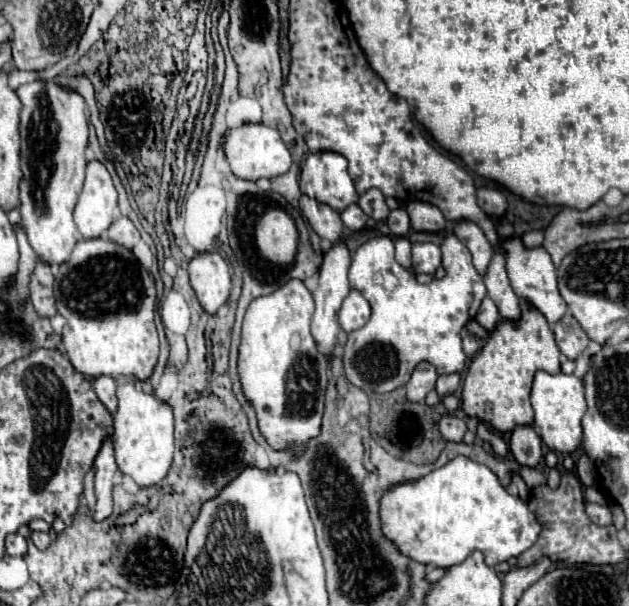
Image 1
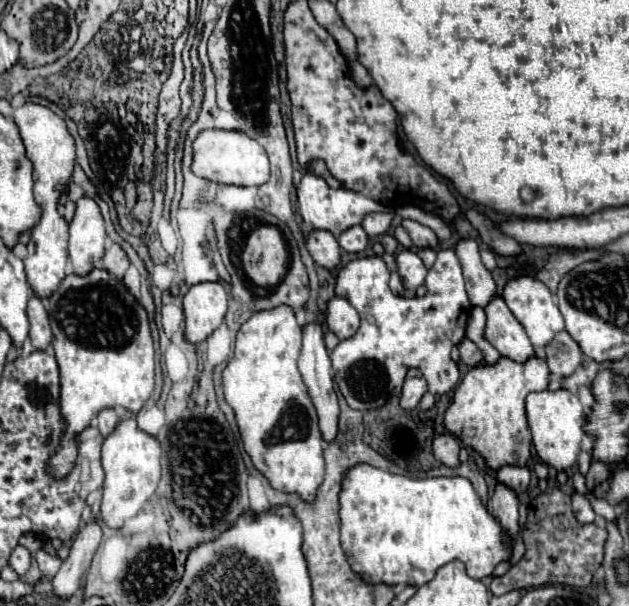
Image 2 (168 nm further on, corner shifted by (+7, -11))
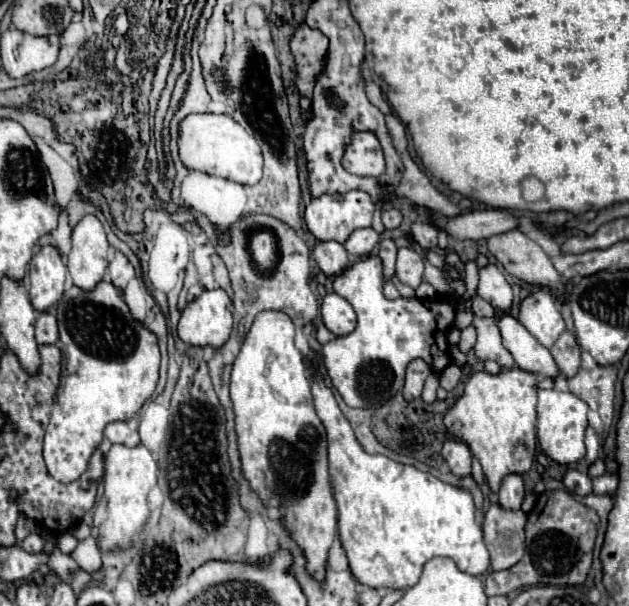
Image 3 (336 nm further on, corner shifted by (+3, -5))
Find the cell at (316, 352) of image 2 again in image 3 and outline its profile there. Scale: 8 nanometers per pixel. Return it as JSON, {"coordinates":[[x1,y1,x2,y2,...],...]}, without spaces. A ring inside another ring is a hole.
{"coordinates":[[318,373,312,379,312,395,316,413,328,433,330,481,334,483,334,499,338,505,338,537,354,579,372,589,408,589,418,583,422,565,438,555,450,557,464,573,486,573,490,567,490,555,482,539,482,527,476,525,476,507,470,493,442,483,432,473,424,473,414,465,392,461,386,455,368,455,358,443,350,423,344,419,332,391,322,383]]}

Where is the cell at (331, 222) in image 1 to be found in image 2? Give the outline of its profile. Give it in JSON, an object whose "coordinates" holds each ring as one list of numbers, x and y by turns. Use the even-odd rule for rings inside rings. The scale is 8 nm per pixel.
{"coordinates":[[314,229,306,239,306,247,312,259,326,269,334,269,340,263,340,245,330,231]]}

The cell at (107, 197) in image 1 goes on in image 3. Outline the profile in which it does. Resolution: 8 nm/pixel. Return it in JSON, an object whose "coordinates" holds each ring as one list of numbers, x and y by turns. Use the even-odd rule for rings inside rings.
{"coordinates":[[86,215,72,231,72,249,68,253,68,271,76,287,92,291,106,273,110,245,102,223,94,215]]}

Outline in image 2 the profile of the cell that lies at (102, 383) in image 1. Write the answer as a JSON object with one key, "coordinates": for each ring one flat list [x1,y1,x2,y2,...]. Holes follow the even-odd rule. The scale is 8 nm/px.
{"coordinates":[[102,409,98,413,98,417,96,417,96,427,100,429,102,435,112,433,114,427,116,427,116,423,118,423,118,415,116,415,114,409]]}

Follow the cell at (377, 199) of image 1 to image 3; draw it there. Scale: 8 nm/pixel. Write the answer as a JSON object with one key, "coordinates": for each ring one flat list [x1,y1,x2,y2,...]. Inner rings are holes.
{"coordinates":[[388,209,382,213,382,223,386,229,396,229,402,223,402,213,398,209]]}

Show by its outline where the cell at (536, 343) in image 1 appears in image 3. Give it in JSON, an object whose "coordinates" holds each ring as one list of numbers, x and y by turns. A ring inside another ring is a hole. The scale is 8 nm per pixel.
{"coordinates":[[510,369,498,375,474,373,464,387,462,397,444,415,448,433,464,441,482,465,484,477,492,493,510,473,526,473,536,455,536,375]]}

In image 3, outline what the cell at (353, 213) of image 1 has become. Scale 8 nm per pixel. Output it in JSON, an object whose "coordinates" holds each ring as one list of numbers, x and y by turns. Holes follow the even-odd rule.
{"coordinates":[[358,229,348,237,344,247,350,255,362,257,362,255,370,255,370,251,376,247,378,241,380,241,380,235,374,229]]}

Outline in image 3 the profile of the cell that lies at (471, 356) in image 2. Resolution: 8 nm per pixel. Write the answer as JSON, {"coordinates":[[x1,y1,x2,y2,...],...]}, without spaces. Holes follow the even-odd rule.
{"coordinates":[[474,317,472,325,476,327,476,333,478,333,478,339,476,339,476,345,474,345,476,357,480,361,494,359,502,369,514,369,516,367,514,357,502,345,502,337,500,337,500,331,498,331,496,319,494,317,490,317,490,319]]}

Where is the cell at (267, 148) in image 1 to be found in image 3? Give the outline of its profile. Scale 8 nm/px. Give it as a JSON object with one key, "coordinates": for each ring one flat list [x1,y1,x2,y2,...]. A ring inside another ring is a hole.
{"coordinates":[[192,113,178,125,178,155,186,169,224,177,240,185,256,185,262,179,262,153,252,129,244,129,230,115]]}

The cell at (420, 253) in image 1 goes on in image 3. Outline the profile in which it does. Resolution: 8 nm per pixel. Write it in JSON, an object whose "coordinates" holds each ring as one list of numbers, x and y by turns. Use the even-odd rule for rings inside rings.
{"coordinates":[[402,247,398,249,398,259,396,259,396,277,404,283,416,289,422,283,422,273,424,273,424,263,420,255,412,247]]}

